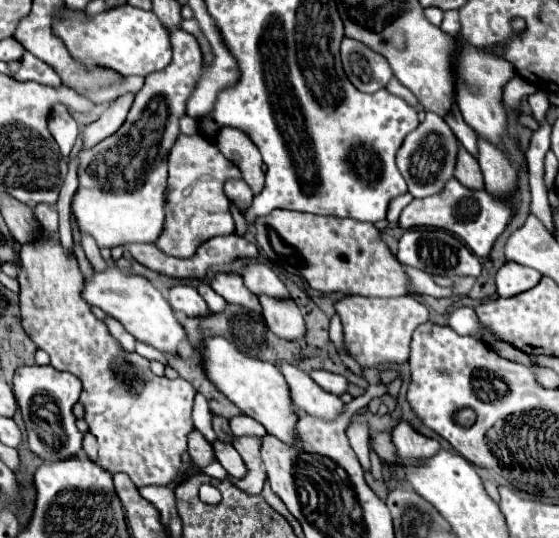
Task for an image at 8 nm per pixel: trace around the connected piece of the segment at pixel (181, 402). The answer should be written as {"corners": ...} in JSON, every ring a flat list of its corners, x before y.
{"corners":[[35,205,33,209,33,215,37,217,37,221,41,223,41,231,39,235,29,241,29,243,23,243,21,245,21,271,19,271,19,283,21,283,21,319,23,319,23,329,25,333,29,335,29,339,43,351,49,353,51,357,51,365,55,369,61,369,61,371,69,371,73,373,75,377,81,379,83,383,83,391,81,391,81,403,85,405,85,421,89,425,89,431,97,437,97,443,99,443,99,465,109,471,109,473,127,473,131,477,131,481,137,485,137,487,143,487,143,485,161,485,161,483,169,483,169,479,173,479,173,475,177,473,177,467,181,467,181,453,187,451,187,435,193,431,193,421,191,421,191,409,193,409,193,397,195,397,195,391,193,391,193,385,187,383,185,379,167,379,167,377,157,377,151,373,149,369,149,361,137,353,125,353,121,351,121,347,117,347,117,341,111,337,107,325,103,321,99,321,93,313,91,313,91,307,81,299,81,287,83,287,83,275,79,271,79,265,77,265,77,259,75,255,67,253,61,245,61,239,59,239,59,233,57,233,57,211,49,205]]}

